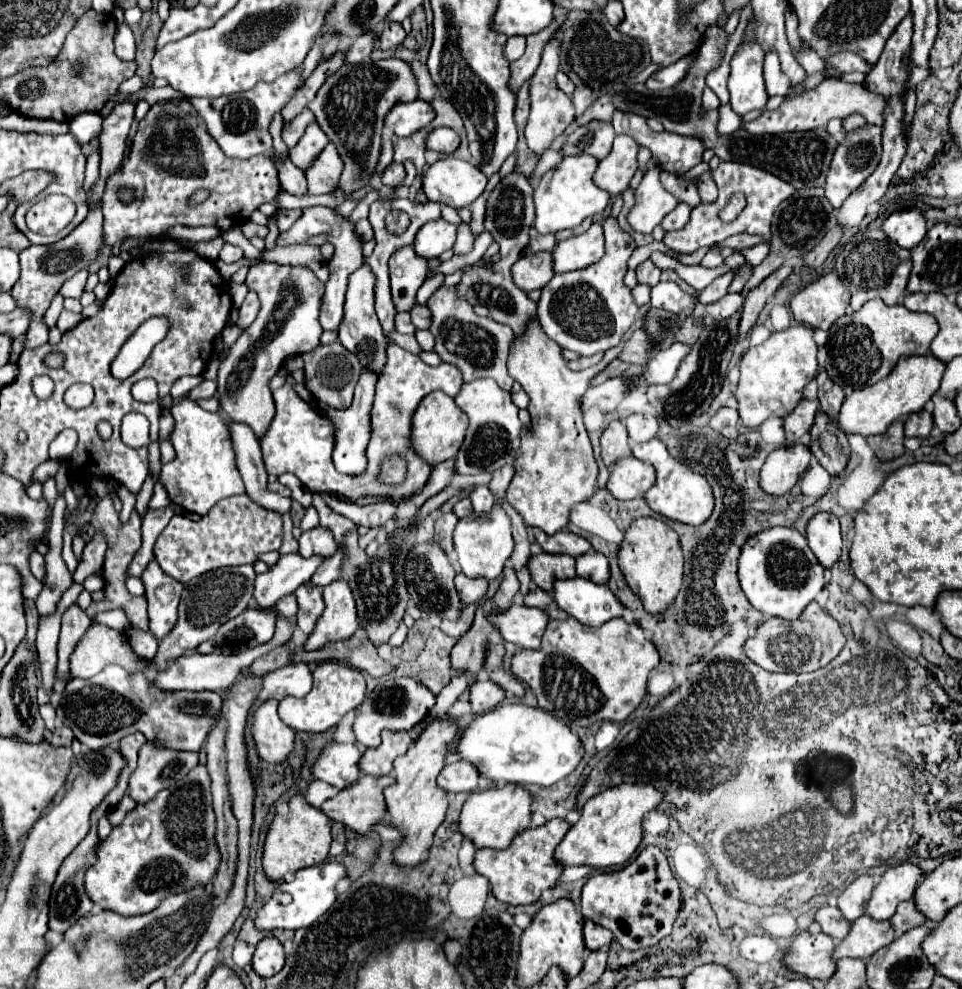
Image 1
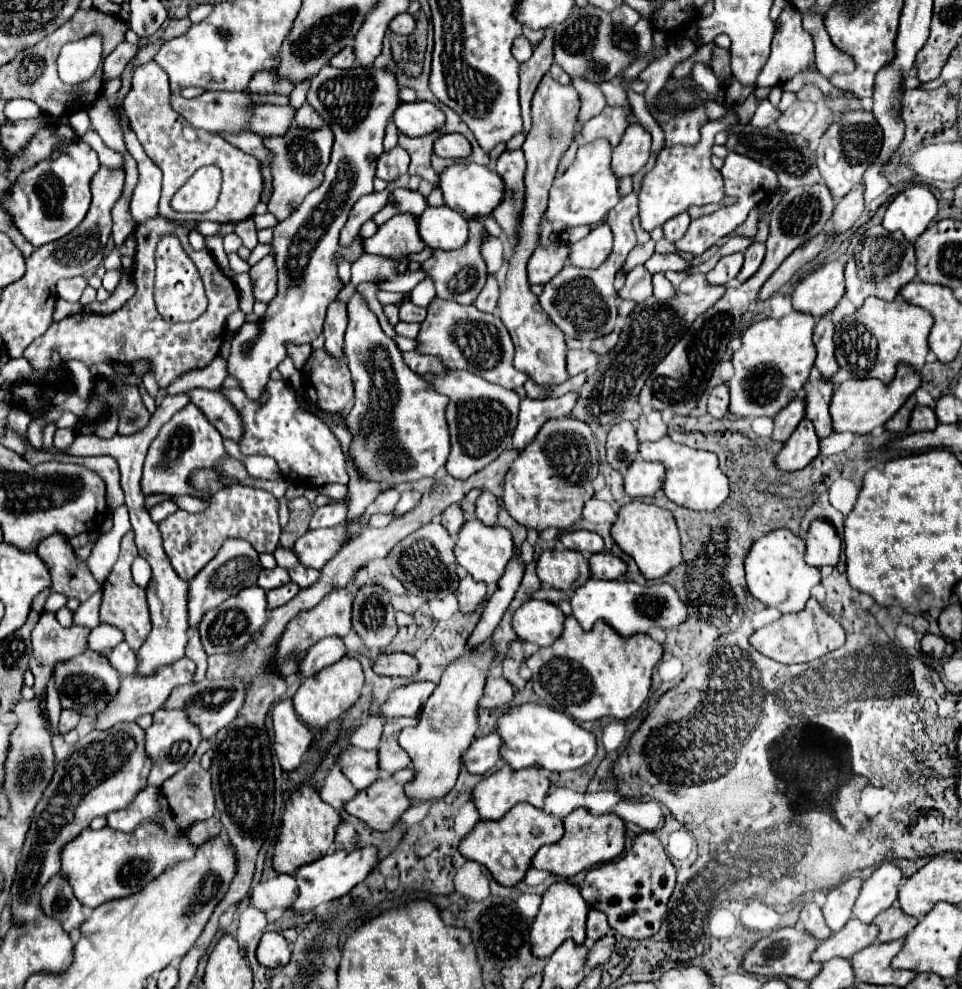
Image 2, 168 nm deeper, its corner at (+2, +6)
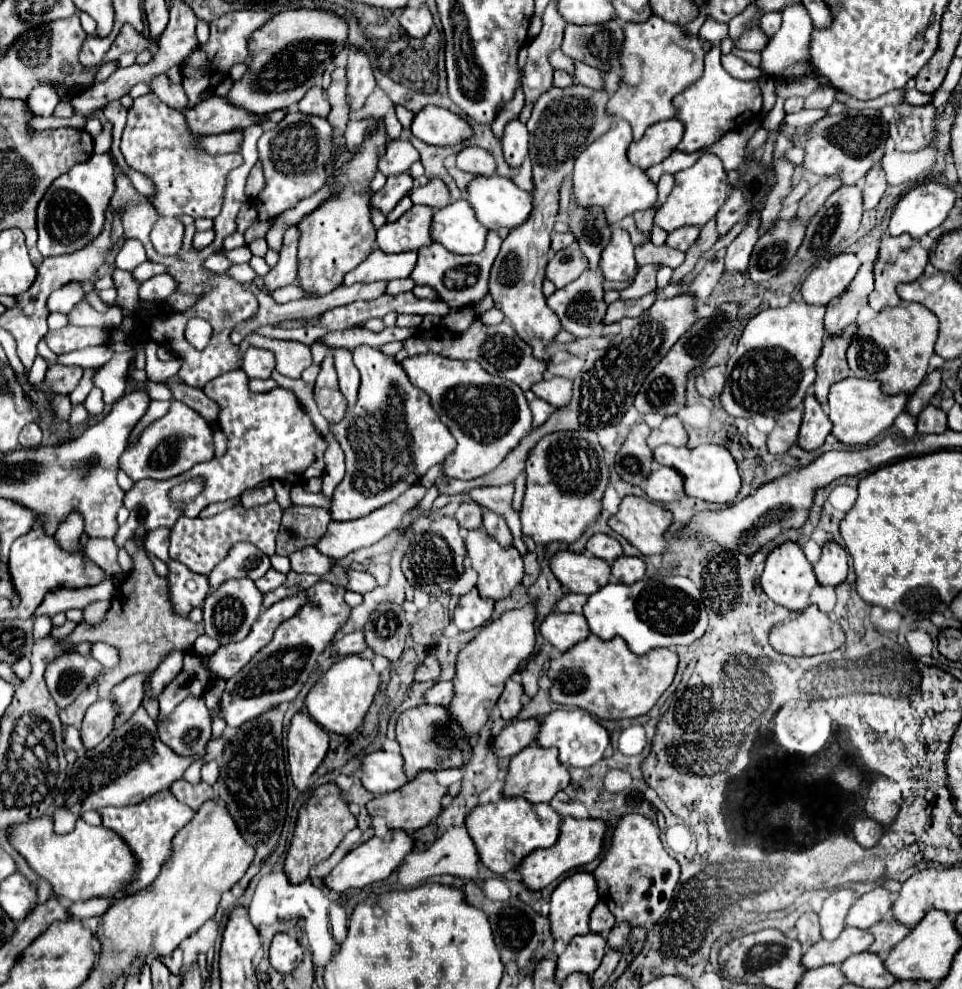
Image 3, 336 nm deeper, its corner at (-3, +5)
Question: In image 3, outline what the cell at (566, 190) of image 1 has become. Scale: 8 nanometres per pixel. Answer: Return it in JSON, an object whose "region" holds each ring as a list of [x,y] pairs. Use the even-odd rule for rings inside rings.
{"region":[[[619,120],[607,134],[597,138],[589,148],[581,152],[575,162],[573,182],[575,182],[575,198],[581,206],[601,206],[607,214],[607,222],[621,222],[625,216],[647,210],[657,200],[657,186],[645,174],[645,170],[633,166],[627,160],[627,148],[633,142],[633,132],[629,122]]]}

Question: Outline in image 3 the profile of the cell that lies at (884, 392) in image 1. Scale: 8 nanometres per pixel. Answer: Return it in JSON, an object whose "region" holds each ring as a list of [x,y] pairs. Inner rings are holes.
{"region":[[[853,376],[839,380],[831,386],[827,400],[829,416],[833,420],[831,434],[847,446],[867,446],[879,432],[893,424],[893,420],[903,412],[905,404],[907,404],[905,394],[887,396],[879,390],[877,380],[861,380]]]}

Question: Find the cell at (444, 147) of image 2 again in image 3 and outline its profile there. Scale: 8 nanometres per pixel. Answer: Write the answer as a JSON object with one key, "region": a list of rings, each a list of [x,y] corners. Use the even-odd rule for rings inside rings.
{"region":[[[469,146],[457,154],[457,168],[469,174],[475,174],[475,176],[493,176],[497,164],[487,150]]]}

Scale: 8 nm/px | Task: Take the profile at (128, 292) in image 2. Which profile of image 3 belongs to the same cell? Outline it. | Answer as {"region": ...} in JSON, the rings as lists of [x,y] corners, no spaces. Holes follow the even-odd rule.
{"region":[[[125,240],[123,248],[121,248],[119,254],[117,254],[115,264],[117,264],[117,268],[121,268],[121,270],[133,272],[133,270],[135,270],[139,264],[143,264],[145,260],[147,260],[147,254],[145,254],[143,244],[141,244],[139,240]]]}

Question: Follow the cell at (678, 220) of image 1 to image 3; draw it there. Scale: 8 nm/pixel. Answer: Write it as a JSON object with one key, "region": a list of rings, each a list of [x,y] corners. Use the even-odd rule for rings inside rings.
{"region":[[[685,226],[681,230],[673,230],[673,234],[667,236],[667,246],[677,248],[681,252],[687,252],[691,244],[695,244],[699,238],[699,228],[695,226]]]}

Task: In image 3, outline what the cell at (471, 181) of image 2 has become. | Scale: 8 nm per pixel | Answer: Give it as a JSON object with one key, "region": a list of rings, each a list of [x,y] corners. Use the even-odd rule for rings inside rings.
{"region":[[[497,174],[491,176],[491,178],[485,178],[485,176],[473,178],[467,192],[469,192],[469,204],[473,206],[473,210],[477,214],[477,220],[481,220],[483,226],[487,226],[489,230],[517,228],[523,222],[527,222],[527,218],[531,214],[531,208],[533,208],[533,194],[531,192],[525,192],[525,190],[517,188],[513,184],[513,180],[509,180],[505,176],[497,176]]]}

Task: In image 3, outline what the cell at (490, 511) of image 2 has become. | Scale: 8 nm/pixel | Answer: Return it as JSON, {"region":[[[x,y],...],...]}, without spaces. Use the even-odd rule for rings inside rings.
{"region":[[[485,512],[483,514],[483,526],[485,526],[487,534],[493,540],[497,540],[503,548],[513,548],[513,536],[511,536],[511,530],[509,530],[505,518],[501,518],[495,512]]]}

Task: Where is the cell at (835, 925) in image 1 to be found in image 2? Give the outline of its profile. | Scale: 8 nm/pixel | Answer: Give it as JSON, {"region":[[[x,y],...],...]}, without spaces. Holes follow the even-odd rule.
{"region":[[[812,901],[812,903],[806,903],[800,911],[800,919],[806,927],[808,933],[812,933],[814,937],[818,937],[820,941],[828,939],[832,935],[832,929],[826,925],[824,921],[824,915],[822,915],[822,909]]]}

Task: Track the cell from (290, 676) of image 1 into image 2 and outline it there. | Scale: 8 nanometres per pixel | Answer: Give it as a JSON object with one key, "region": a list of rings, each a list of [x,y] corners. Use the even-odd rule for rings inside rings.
{"region":[[[328,637],[312,645],[304,659],[298,665],[298,679],[308,679],[320,673],[324,667],[336,663],[340,657],[346,655],[346,647],[338,637]]]}

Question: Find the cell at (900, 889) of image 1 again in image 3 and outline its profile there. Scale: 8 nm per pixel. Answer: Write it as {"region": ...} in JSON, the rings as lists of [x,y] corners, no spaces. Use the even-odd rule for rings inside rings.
{"region":[[[879,886],[871,892],[863,894],[861,898],[857,898],[845,918],[845,926],[855,926],[855,928],[867,930],[873,924],[877,924],[879,920],[883,920],[891,912],[891,898],[889,896],[891,894]]]}

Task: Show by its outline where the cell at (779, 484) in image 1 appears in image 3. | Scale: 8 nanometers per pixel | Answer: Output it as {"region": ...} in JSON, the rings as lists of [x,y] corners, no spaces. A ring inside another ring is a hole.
{"region":[[[807,394],[803,400],[805,412],[799,430],[799,446],[803,450],[815,450],[825,442],[825,436],[831,432],[831,420],[825,408],[819,404],[815,394]]]}

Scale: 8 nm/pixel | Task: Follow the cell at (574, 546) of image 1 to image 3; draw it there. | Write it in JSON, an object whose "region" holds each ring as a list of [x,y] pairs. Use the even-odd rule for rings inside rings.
{"region":[[[593,534],[593,538],[587,542],[587,548],[585,548],[585,550],[587,550],[589,554],[597,556],[597,558],[607,560],[609,564],[611,564],[613,560],[617,560],[619,556],[623,556],[621,544],[619,544],[615,538],[607,536],[607,534]]]}

